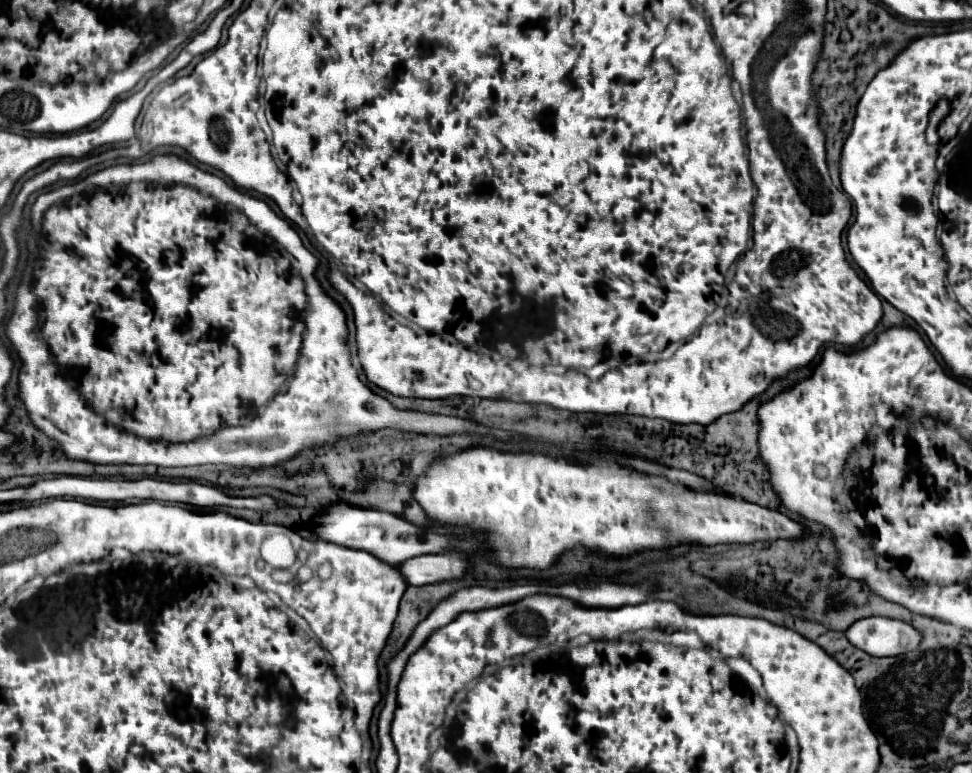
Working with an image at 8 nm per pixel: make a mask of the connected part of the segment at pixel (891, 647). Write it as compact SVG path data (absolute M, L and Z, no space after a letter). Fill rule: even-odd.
M870 616L854 622L846 632L846 638L870 656L900 656L916 650L922 642L922 632L896 618Z

